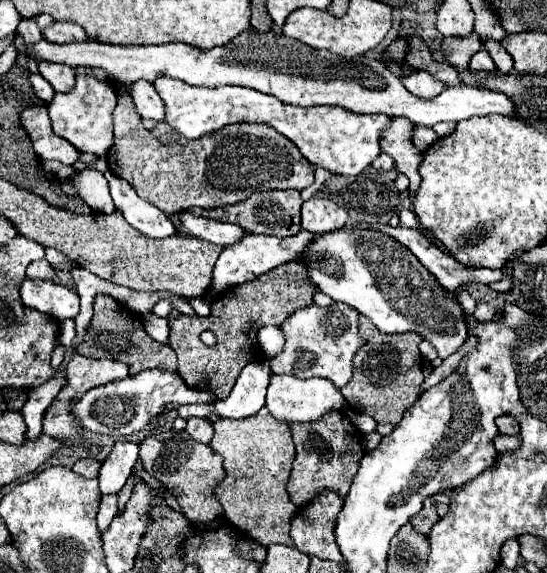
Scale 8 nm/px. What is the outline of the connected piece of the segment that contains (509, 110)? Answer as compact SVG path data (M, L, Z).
M253 28L241 32L231 44L217 46L213 50L201 50L183 42L149 44L149 46L113 46L101 42L69 42L53 44L39 40L33 46L25 44L25 56L29 72L37 72L41 60L69 64L71 68L103 68L115 82L131 86L137 80L155 82L159 76L183 80L187 84L241 84L263 94L271 94L285 104L293 106L341 106L357 114L385 114L405 116L415 126L435 126L437 122L461 122L471 116L503 114L513 116L513 104L507 96L473 86L449 86L439 96L423 100L413 96L401 80L377 58L355 56L341 58L327 50L315 50L295 38L279 34L271 28L269 32L257 32Z

